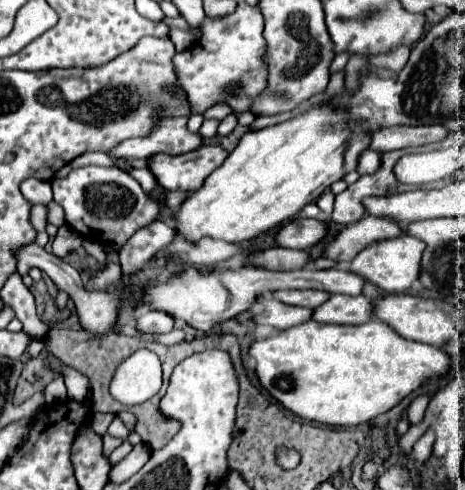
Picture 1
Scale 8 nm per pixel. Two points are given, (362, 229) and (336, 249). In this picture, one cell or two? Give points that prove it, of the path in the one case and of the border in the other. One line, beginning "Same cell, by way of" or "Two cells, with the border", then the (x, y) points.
Same cell, by way of (347, 236)

